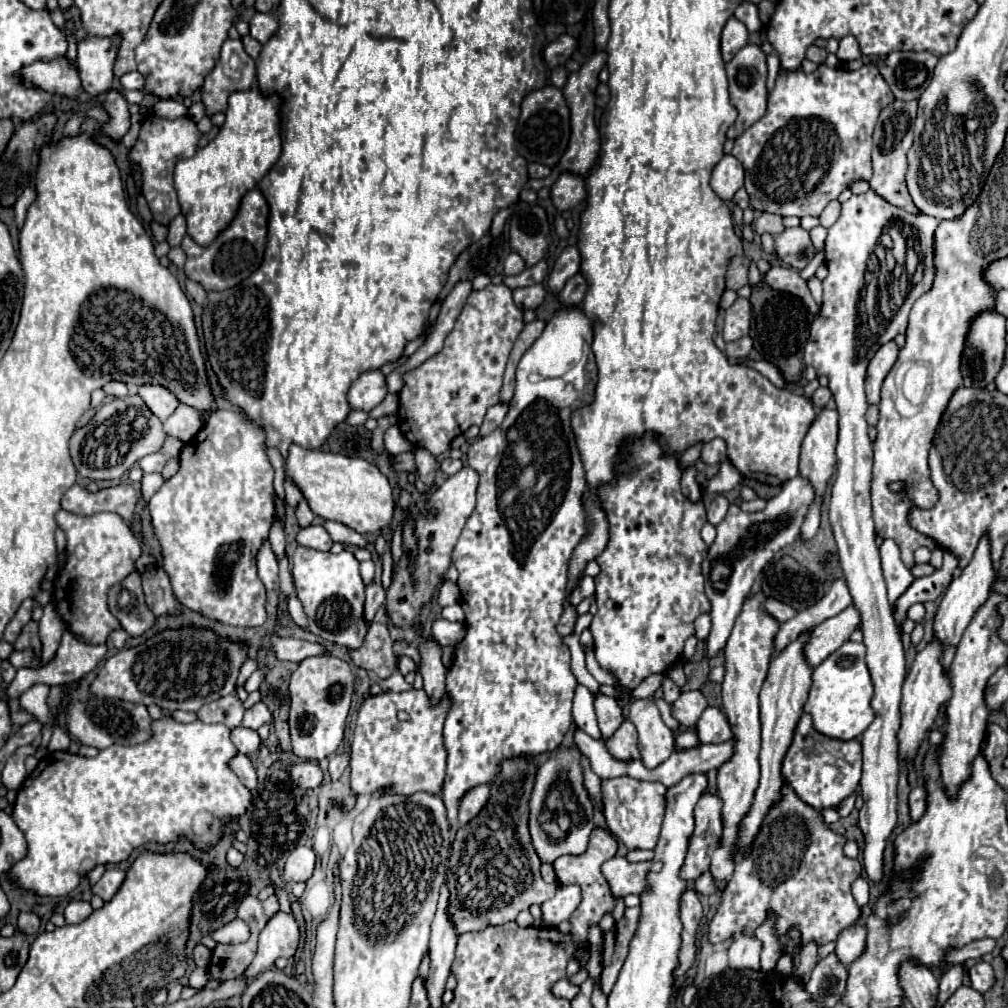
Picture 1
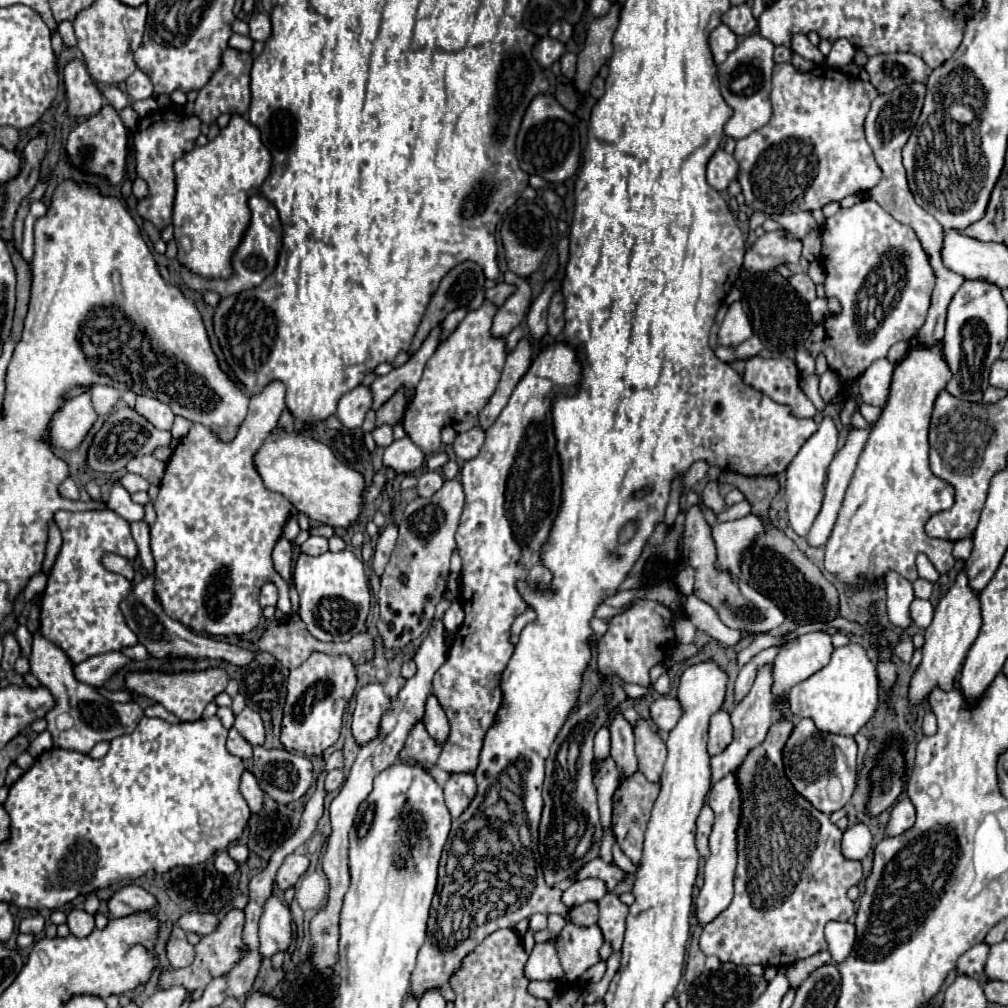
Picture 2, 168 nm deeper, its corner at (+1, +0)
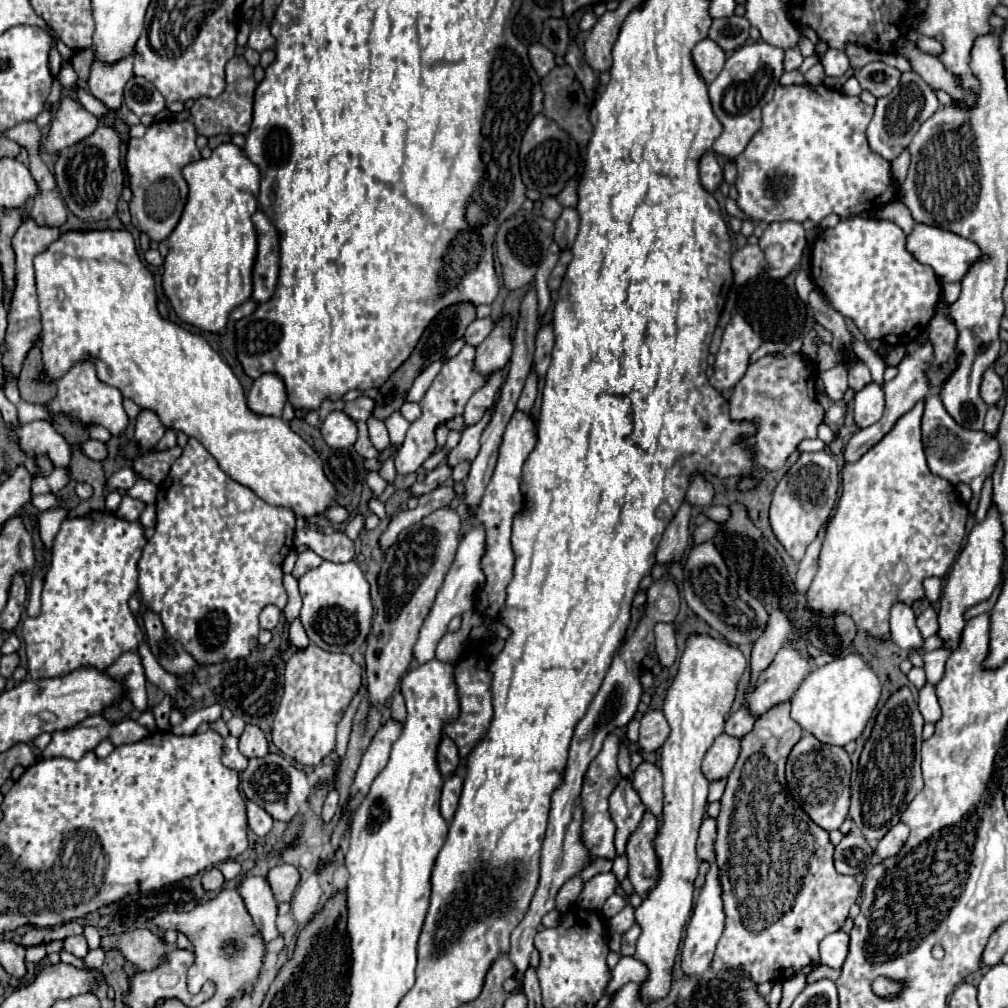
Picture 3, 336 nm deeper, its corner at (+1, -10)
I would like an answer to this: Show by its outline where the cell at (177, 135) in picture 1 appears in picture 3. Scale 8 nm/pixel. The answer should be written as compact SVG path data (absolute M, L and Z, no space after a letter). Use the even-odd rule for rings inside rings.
M155 121L147 127L145 135L131 139L129 147L139 151L127 151L125 167L129 173L129 187L133 191L133 201L129 203L133 225L147 233L153 241L163 241L175 229L183 205L187 201L187 183L181 177L181 169L201 159L195 145L197 133L191 121Z

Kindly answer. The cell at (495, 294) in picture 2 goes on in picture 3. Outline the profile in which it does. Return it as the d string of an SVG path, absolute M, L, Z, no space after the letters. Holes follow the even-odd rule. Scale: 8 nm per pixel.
M491 315L489 317L483 317L483 319L475 319L469 327L467 327L467 331L465 331L465 341L467 343L473 343L473 345L479 345L489 333L491 333L491 329L493 329L493 319L491 319Z

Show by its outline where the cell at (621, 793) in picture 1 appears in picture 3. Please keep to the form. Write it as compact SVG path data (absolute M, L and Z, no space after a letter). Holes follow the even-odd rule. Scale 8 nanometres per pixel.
M645 811L637 831L627 841L627 859L629 859L629 881L637 895L645 897L645 891L657 883L657 855L653 851L653 831L657 831L657 817Z

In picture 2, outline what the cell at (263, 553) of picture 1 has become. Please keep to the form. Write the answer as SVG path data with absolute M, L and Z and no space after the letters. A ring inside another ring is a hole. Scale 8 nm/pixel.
M267 583L263 589L261 589L261 599L259 599L259 605L261 607L267 607L267 605L275 605L277 603L277 587L273 583Z

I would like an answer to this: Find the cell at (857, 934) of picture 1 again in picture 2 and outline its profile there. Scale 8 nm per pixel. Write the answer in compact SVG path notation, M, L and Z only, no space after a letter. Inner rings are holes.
M829 921L829 925L825 925L825 941L829 945L829 953L833 961L841 963L853 949L853 941L855 941L853 923Z

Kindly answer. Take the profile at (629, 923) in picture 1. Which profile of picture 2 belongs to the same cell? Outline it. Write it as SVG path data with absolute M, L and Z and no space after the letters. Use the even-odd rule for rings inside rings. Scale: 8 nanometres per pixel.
M607 893L599 901L599 921L597 921L597 925L601 927L605 941L611 943L613 951L621 949L627 913L629 913L629 907L625 903L621 903L615 893Z

